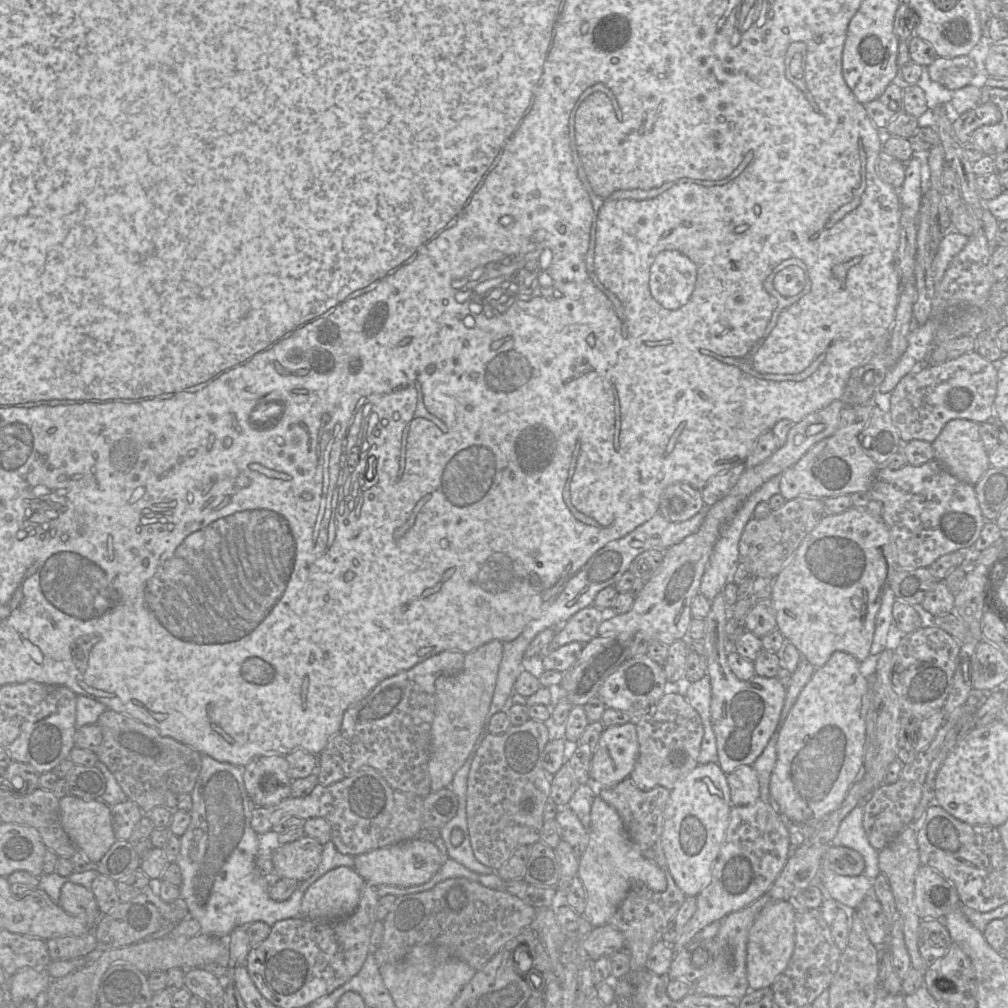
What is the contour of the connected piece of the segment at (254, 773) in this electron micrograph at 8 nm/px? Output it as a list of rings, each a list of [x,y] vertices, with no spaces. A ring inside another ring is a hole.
[[[284,755],[258,756],[242,768],[246,791],[254,806],[272,806],[291,797],[292,779]]]

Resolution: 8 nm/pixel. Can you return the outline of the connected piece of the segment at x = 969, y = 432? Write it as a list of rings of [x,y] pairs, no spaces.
[[[967,419],[950,420],[932,442],[934,460],[940,463],[958,480],[975,485],[989,469],[988,453],[982,443],[979,424]]]

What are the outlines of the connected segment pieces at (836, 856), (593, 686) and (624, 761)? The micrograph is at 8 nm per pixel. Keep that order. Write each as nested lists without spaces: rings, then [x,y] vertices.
[[[831,845],[823,855],[822,867],[839,875],[857,876],[863,874],[865,863],[856,850]]]
[[[628,633],[597,635],[584,644],[583,651],[576,663],[563,673],[560,683],[563,695],[574,705],[584,706],[592,697],[597,696],[605,680],[626,660],[633,641]]]
[[[632,721],[604,729],[590,763],[590,779],[601,788],[611,788],[628,778],[639,754],[636,725]]]

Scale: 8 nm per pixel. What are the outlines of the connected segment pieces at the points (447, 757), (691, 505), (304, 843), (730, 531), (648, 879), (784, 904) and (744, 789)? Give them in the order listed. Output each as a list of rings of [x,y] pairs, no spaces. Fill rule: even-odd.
[[[492,640],[465,654],[462,670],[454,675],[441,676],[436,682],[436,709],[431,728],[431,752],[428,771],[431,791],[450,786],[455,773],[463,766],[479,737],[489,711],[503,656],[503,643]]]
[[[676,482],[664,489],[660,496],[659,513],[672,522],[689,520],[697,513],[705,509],[701,490],[685,482]],[[674,496],[682,497],[686,502],[685,510],[675,513],[671,510],[670,499]]]
[[[307,835],[293,842],[281,844],[272,854],[274,871],[282,879],[302,882],[317,869],[322,851],[323,845]]]
[[[776,476],[765,482],[760,488],[753,492],[742,506],[738,509],[736,514],[726,528],[722,531],[719,539],[717,540],[712,555],[710,557],[709,564],[706,571],[702,577],[700,585],[700,593],[703,594],[708,600],[712,601],[720,592],[723,591],[724,587],[728,583],[733,582],[733,576],[736,569],[740,563],[739,557],[739,541],[742,532],[748,523],[748,521],[753,518],[753,512],[755,506],[759,502],[768,501],[771,496],[780,493],[780,477]]]
[[[599,796],[592,802],[589,840],[584,854],[579,858],[578,877],[586,891],[586,907],[583,916],[593,927],[607,925],[634,883],[643,883],[655,892],[667,889],[666,875],[654,862],[645,858],[629,837],[617,811]]]
[[[787,900],[767,904],[756,916],[747,944],[747,980],[750,990],[771,987],[786,969],[795,947],[796,910]]]
[[[740,765],[727,774],[732,805],[746,806],[760,798],[760,784],[757,773],[751,765]]]

